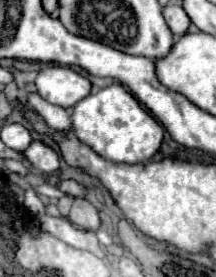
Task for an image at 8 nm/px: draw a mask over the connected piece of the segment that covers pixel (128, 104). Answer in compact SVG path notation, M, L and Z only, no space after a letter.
M111 84L77 102L71 124L83 144L93 148L99 156L123 164L147 162L159 150L165 134L163 126L157 124L151 114L141 108L135 96L127 92L121 84Z

